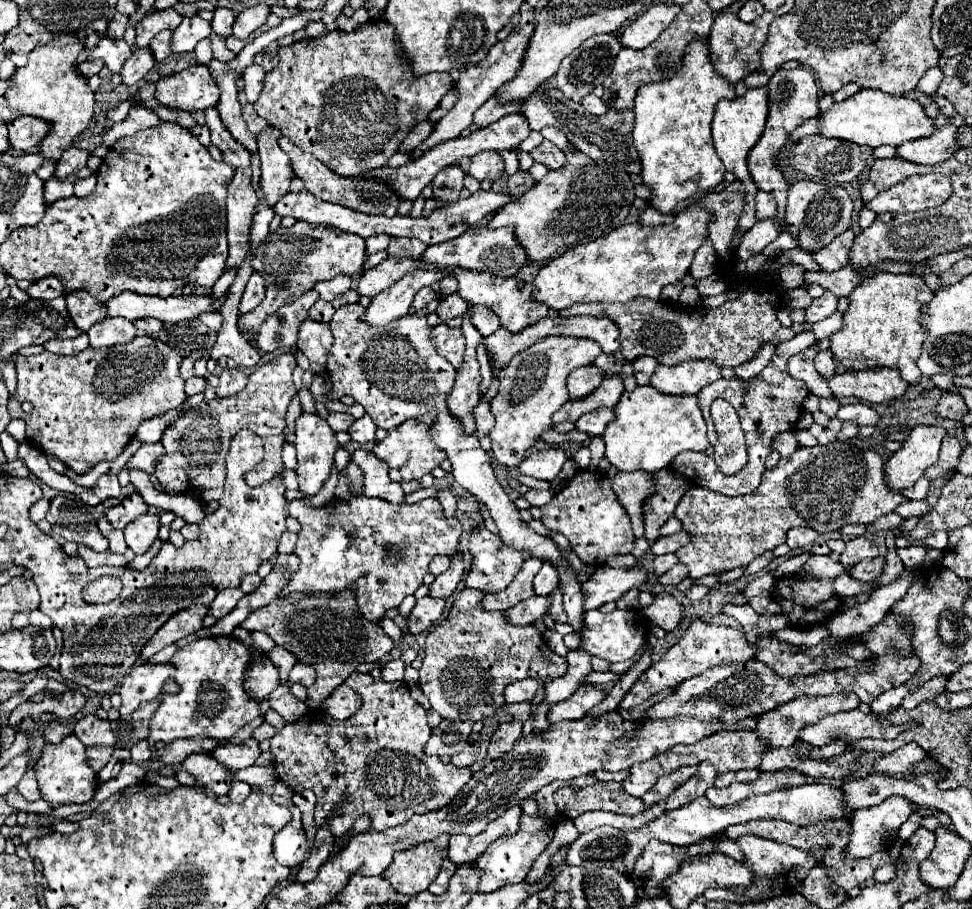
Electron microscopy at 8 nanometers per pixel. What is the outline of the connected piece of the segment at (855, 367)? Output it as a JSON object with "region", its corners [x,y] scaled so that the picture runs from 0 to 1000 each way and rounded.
{"region":[[[901,300],[889,307],[874,325],[866,362],[854,371],[854,386],[872,408],[889,408],[899,404],[924,406],[928,417],[944,421],[949,410],[942,404],[947,382],[953,371],[947,338],[959,329],[959,320],[947,303]]]}

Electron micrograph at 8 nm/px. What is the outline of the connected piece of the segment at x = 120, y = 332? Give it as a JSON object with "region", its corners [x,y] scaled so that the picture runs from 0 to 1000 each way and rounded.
{"region":[[[111,349],[103,355],[99,355],[93,364],[93,380],[95,382],[115,382],[121,377],[132,377],[140,371],[140,360],[134,353],[128,353],[126,349]]]}

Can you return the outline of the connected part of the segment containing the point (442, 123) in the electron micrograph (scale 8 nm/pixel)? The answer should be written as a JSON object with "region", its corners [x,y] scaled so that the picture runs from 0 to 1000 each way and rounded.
{"region":[[[539,1],[537,8],[535,8],[535,25],[531,32],[527,32],[527,36],[519,43],[519,45],[512,45],[504,56],[502,61],[490,69],[490,72],[481,72],[473,78],[473,87],[469,89],[469,100],[471,100],[471,111],[469,116],[461,122],[461,127],[457,131],[453,131],[449,135],[449,142],[444,146],[444,151],[440,151],[440,155],[436,155],[436,160],[432,160],[432,164],[428,164],[424,168],[424,173],[430,173],[434,171],[436,164],[444,164],[447,160],[451,157],[457,157],[461,153],[469,153],[475,149],[475,144],[479,144],[484,138],[486,138],[486,127],[488,122],[500,113],[516,94],[519,89],[527,89],[531,85],[531,80],[535,78],[537,74],[537,67],[539,67],[539,61],[541,61],[541,54],[543,54],[543,47],[545,47],[545,41],[549,36],[549,10]]]}

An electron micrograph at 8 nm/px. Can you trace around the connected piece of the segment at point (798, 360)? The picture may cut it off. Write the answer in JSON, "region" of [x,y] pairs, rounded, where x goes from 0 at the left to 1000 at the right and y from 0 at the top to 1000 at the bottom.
{"region":[[[835,382],[835,384],[829,384],[827,388],[815,391],[813,397],[811,397],[811,408],[813,408],[815,415],[827,419],[837,435],[850,437],[850,419],[837,406],[840,388],[842,388],[840,382]]]}

